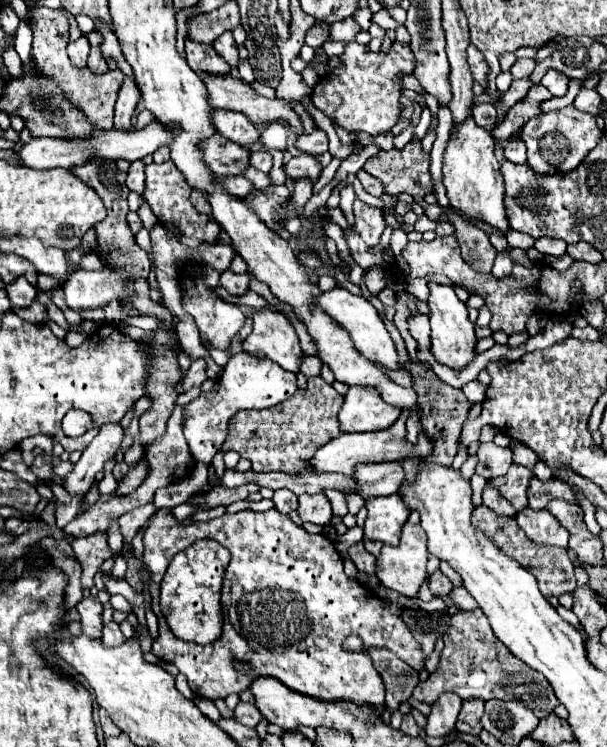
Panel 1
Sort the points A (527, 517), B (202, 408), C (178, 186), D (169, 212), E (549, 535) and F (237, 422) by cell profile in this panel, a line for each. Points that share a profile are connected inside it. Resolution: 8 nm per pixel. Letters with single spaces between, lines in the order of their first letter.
A E
B
C D
F

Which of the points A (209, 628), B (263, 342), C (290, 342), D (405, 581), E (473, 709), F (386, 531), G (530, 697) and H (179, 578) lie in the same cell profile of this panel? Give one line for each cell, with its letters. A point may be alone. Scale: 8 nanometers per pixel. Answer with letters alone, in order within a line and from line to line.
A H
B C
D
E
F
G

